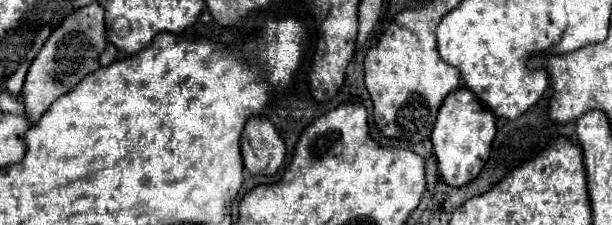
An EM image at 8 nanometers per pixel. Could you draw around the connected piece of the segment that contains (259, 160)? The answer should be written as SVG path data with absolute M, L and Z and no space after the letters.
M250 117L242 137L244 167L252 175L272 177L286 159L286 147L268 117Z

